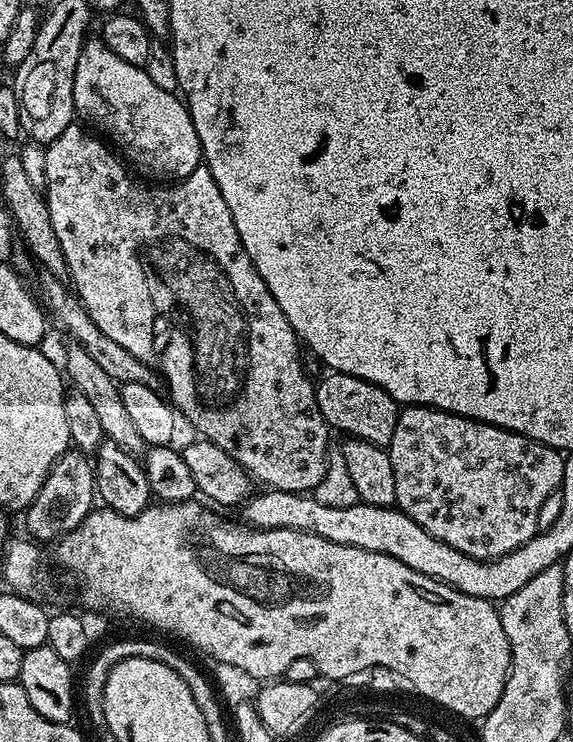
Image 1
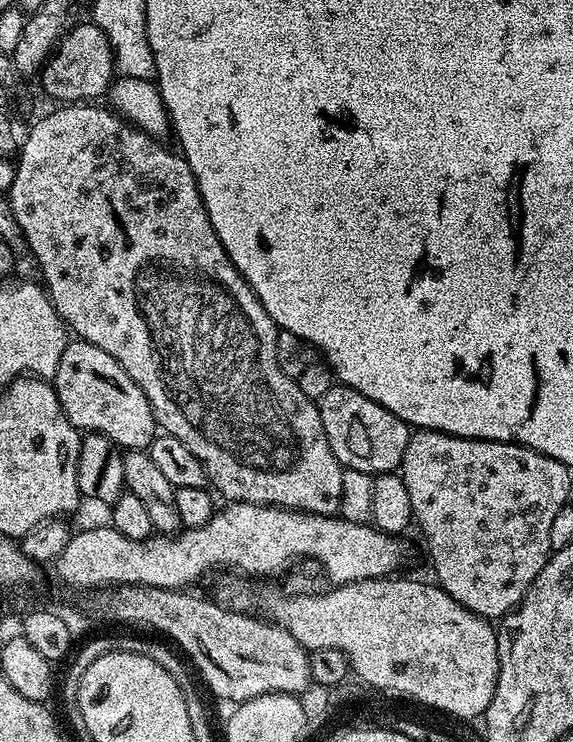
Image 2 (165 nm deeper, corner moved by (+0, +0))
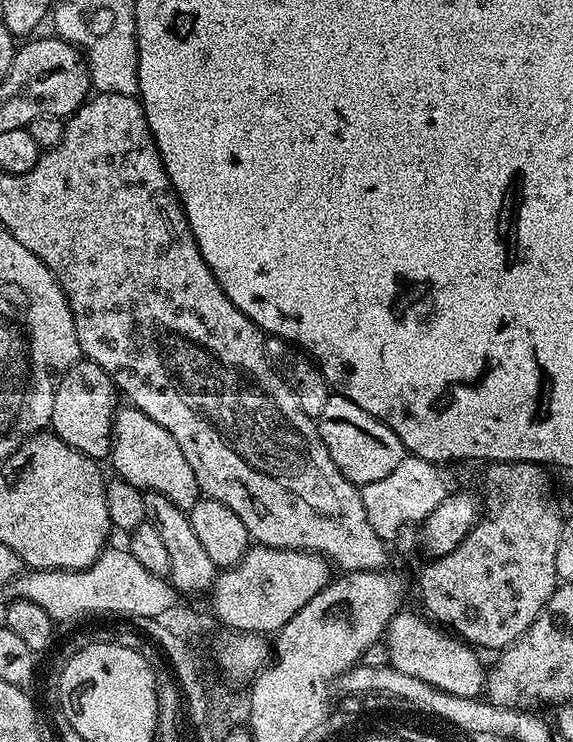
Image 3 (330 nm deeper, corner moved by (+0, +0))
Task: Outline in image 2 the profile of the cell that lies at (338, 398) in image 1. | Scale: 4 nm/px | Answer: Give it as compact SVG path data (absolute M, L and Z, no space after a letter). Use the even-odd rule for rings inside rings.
M339 382L333 383L332 388L322 394L318 407L322 430L326 430L330 450L334 450L334 458L338 458L340 465L365 472L373 478L399 469L402 454L406 454L406 446L412 437L405 420L386 410L386 406L378 406L378 402L366 398L366 394L358 394L358 390Z

